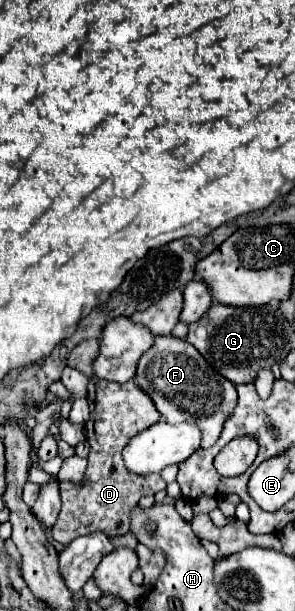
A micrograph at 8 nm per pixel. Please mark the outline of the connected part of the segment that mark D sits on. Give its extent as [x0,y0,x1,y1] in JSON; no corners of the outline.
[53,338,165,546]

